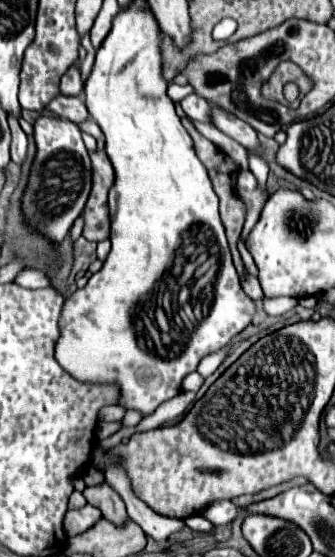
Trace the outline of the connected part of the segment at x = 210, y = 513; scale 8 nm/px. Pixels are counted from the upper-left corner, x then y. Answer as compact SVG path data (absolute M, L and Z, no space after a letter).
M216 500L216 502L210 502L198 514L210 520L214 526L222 526L222 524L230 524L240 514L240 508L234 506L230 500Z

